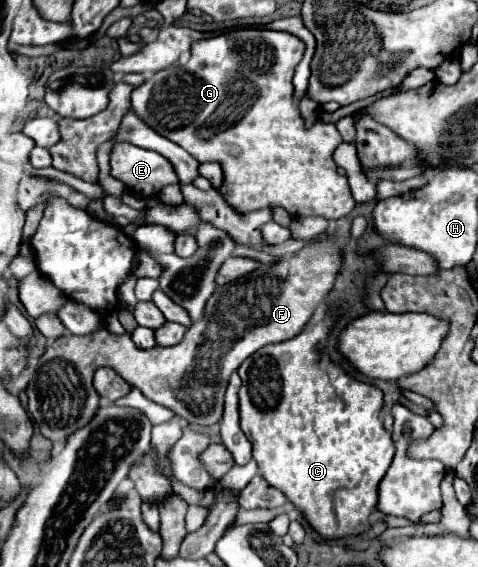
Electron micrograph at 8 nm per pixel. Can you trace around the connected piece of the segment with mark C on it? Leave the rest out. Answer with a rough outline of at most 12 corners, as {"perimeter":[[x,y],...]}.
{"perimeter":[[329,308],[237,370],[261,476],[359,534],[395,454]]}

